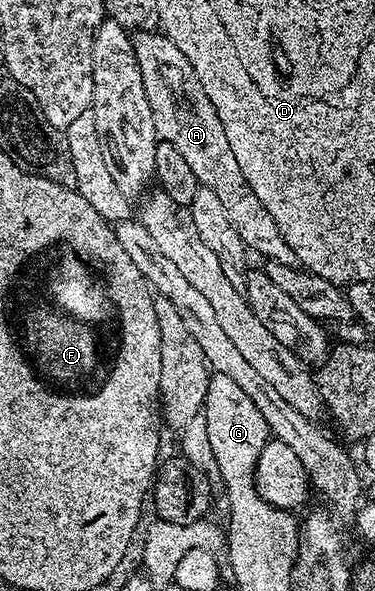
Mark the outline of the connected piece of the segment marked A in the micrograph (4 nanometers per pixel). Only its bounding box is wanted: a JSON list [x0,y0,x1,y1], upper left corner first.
[131,30,294,265]

